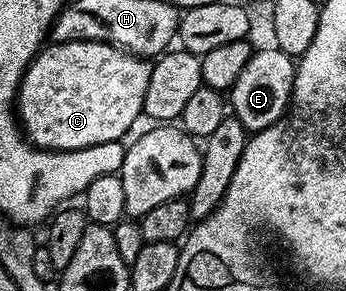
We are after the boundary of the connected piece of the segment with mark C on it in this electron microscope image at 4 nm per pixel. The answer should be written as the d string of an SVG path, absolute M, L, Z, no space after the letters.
M69 41L68 43L52 42L44 46L35 60L27 66L27 72L19 83L19 94L17 96L17 118L22 126L23 133L27 139L41 148L42 151L80 151L86 147L102 147L109 143L122 140L128 129L137 120L139 114L143 113L143 102L145 101L145 89L149 89L149 77L151 76L151 63L146 58L133 55L122 47L114 47L112 43L98 43L97 41Z

